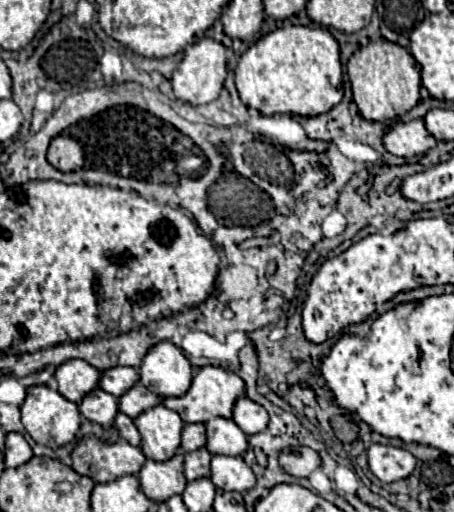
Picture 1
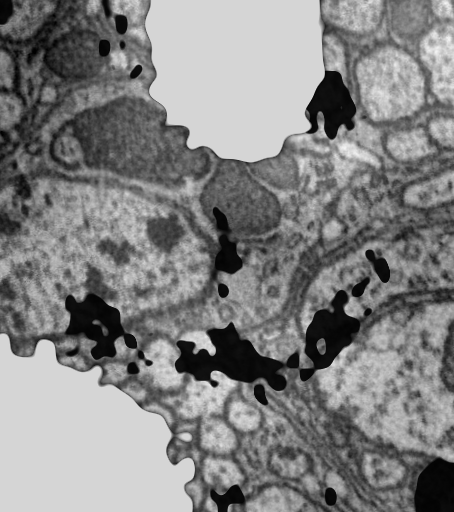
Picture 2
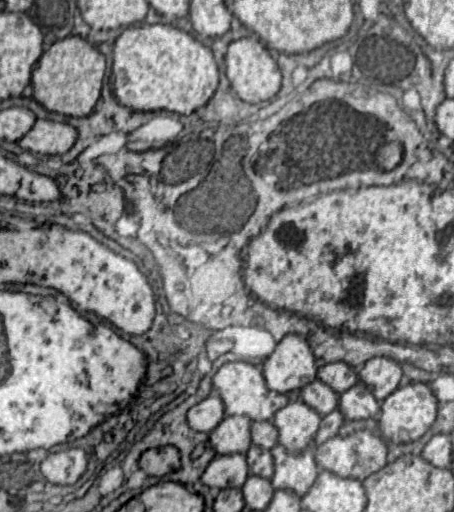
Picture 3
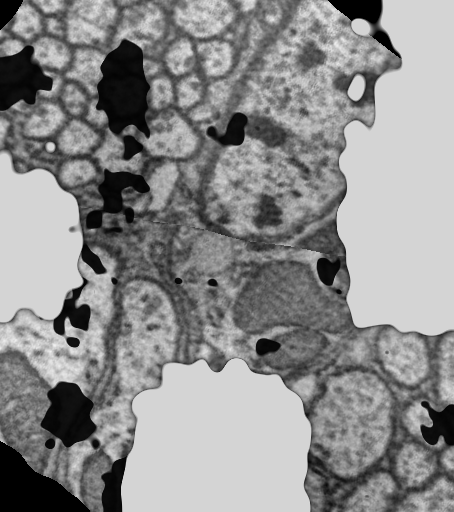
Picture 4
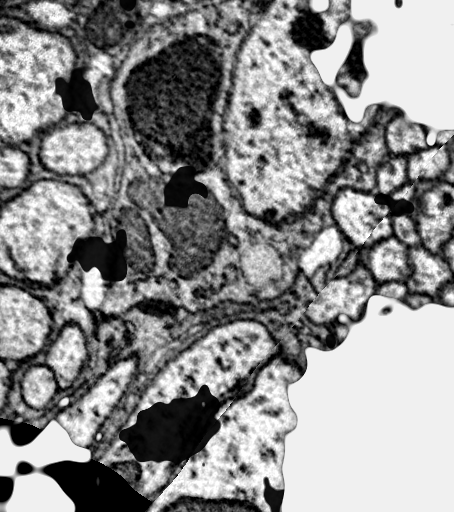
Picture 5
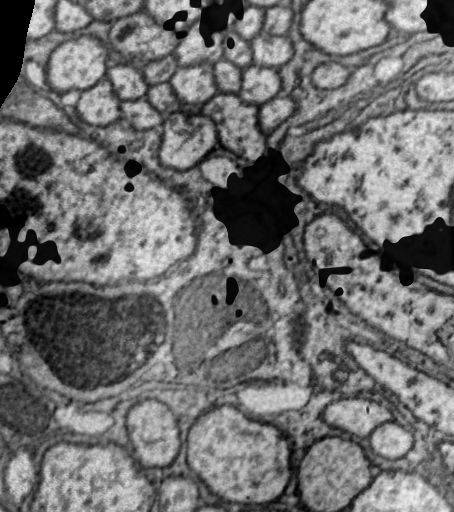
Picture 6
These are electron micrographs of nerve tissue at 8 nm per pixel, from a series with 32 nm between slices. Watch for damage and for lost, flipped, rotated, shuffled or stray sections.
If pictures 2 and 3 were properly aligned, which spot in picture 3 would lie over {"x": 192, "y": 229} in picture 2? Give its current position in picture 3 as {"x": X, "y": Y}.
{"x": 262, "y": 230}

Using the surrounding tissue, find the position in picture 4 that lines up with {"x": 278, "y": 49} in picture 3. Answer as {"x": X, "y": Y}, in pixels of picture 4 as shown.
{"x": 436, "y": 345}

